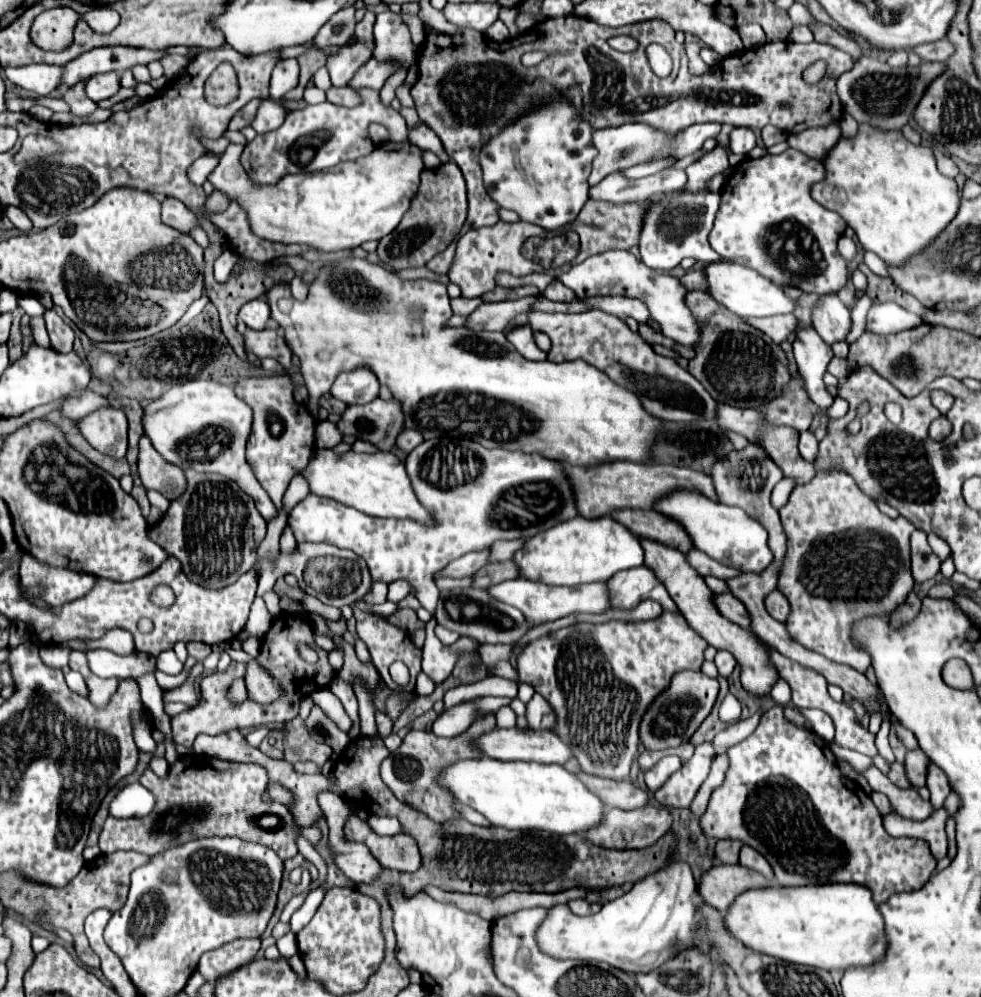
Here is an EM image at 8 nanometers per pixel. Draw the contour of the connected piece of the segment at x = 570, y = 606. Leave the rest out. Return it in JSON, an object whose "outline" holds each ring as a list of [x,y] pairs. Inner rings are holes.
{"outline":[[[516,578],[516,580],[506,580],[502,584],[496,584],[488,588],[488,592],[504,600],[506,604],[514,604],[518,610],[524,612],[524,616],[532,624],[544,624],[550,620],[558,620],[562,616],[568,616],[572,612],[592,612],[600,614],[604,610],[612,608],[612,598],[610,598],[610,588],[606,582],[594,582],[594,584],[582,584],[582,586],[550,586],[544,582],[534,582],[526,578]]]}

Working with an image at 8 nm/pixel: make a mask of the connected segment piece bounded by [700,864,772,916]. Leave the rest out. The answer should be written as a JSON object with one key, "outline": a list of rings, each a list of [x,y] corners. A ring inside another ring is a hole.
{"outline":[[[740,864],[732,866],[714,866],[702,876],[700,896],[712,908],[716,908],[722,916],[728,912],[730,904],[738,898],[738,894],[758,888],[770,888],[772,882],[766,880],[762,874],[744,868]]]}

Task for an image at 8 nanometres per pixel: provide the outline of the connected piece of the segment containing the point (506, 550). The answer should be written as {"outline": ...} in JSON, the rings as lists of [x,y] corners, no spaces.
{"outline":[[[510,540],[510,542],[494,542],[492,544],[492,554],[490,554],[490,562],[504,562],[504,560],[512,560],[512,556],[524,548],[526,540]]]}

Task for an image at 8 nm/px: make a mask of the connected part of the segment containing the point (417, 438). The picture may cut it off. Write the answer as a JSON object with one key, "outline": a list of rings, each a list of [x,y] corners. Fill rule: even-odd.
{"outline":[[[404,430],[400,436],[398,436],[398,442],[396,446],[402,448],[404,452],[412,452],[420,442],[422,442],[422,434],[418,430]]]}

